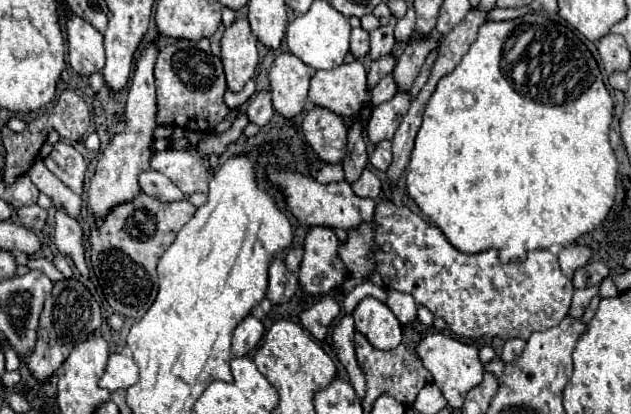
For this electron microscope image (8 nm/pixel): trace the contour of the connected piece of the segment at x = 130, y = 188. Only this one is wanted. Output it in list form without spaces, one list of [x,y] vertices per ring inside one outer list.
[[[147,45],[137,61],[137,69],[135,69],[135,75],[131,79],[131,89],[129,89],[129,97],[127,97],[127,107],[125,107],[125,131],[123,133],[117,133],[111,143],[105,147],[99,163],[97,163],[97,169],[95,169],[95,175],[89,183],[89,207],[93,211],[93,215],[97,219],[103,219],[107,217],[107,213],[111,213],[111,209],[115,205],[121,205],[121,203],[127,203],[127,201],[133,201],[139,193],[141,193],[141,187],[139,187],[139,173],[143,169],[149,169],[149,161],[153,157],[153,129],[157,127],[157,99],[155,99],[155,79],[153,79],[153,65],[155,65],[155,59],[157,59],[157,47],[155,45]]]

